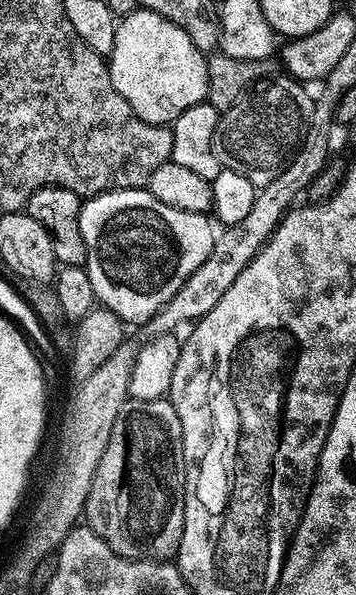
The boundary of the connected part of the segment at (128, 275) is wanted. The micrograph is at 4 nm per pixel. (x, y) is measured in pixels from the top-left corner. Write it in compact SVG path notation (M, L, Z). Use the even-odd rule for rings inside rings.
M116 188L114 192L103 192L84 199L79 221L87 251L85 267L89 282L93 282L96 301L102 307L113 310L128 325L142 326L152 320L167 305L169 298L181 290L189 274L193 274L197 266L209 258L217 232L211 229L212 221L207 219L204 213L177 210L173 206L165 206L165 202L157 202L146 188Z

